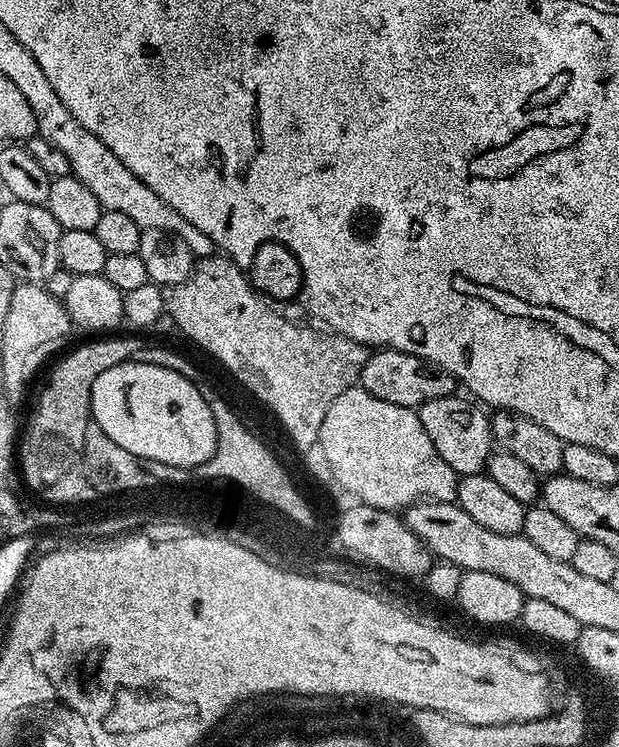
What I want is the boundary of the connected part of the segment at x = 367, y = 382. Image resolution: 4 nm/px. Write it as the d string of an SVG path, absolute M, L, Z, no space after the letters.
M382 348L373 351L368 357L366 366L362 366L359 387L382 402L418 410L434 398L451 396L457 391L458 381L446 370L418 358L414 354L399 352L393 348Z

